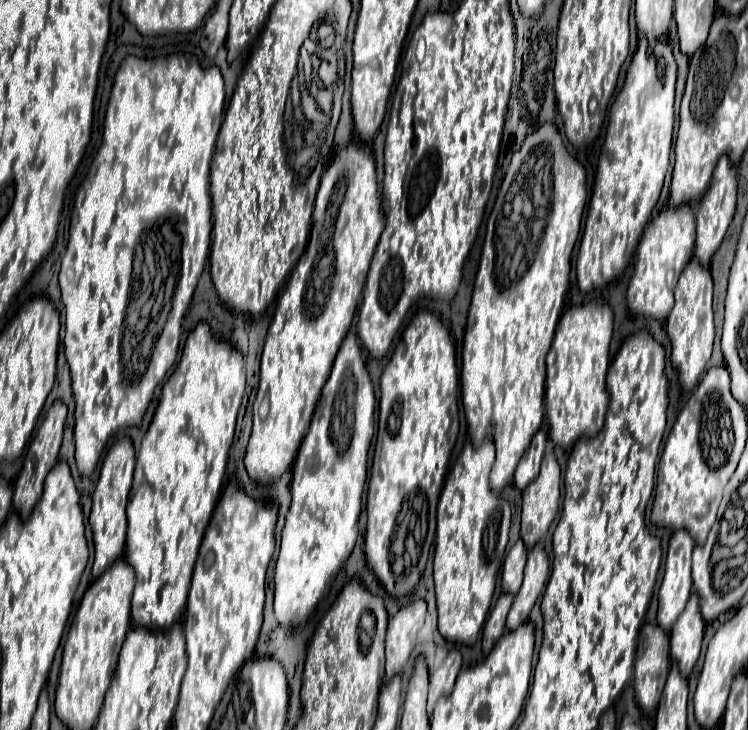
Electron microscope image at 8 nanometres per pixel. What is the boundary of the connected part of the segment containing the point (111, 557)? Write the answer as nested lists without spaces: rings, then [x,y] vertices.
[[[120,442],[120,448],[110,448],[102,470],[100,480],[96,484],[96,490],[92,494],[92,512],[90,512],[90,526],[94,532],[94,546],[96,546],[96,560],[92,566],[92,578],[96,580],[114,560],[122,558],[124,554],[124,542],[126,542],[126,504],[128,494],[132,486],[132,474],[134,474],[134,448],[130,448],[130,442]]]

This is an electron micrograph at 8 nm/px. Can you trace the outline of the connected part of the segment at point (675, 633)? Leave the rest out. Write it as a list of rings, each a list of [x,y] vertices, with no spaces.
[[[692,594],[684,612],[676,620],[670,632],[670,656],[678,662],[678,668],[684,678],[690,676],[702,648],[704,638],[704,620],[700,616],[698,596]]]

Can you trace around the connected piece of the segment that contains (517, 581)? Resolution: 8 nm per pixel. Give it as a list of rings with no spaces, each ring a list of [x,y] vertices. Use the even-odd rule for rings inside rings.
[[[518,540],[512,550],[508,552],[504,566],[502,566],[502,590],[516,594],[522,586],[522,578],[524,578],[524,566],[526,566],[526,556],[528,550],[524,546],[522,540]]]

